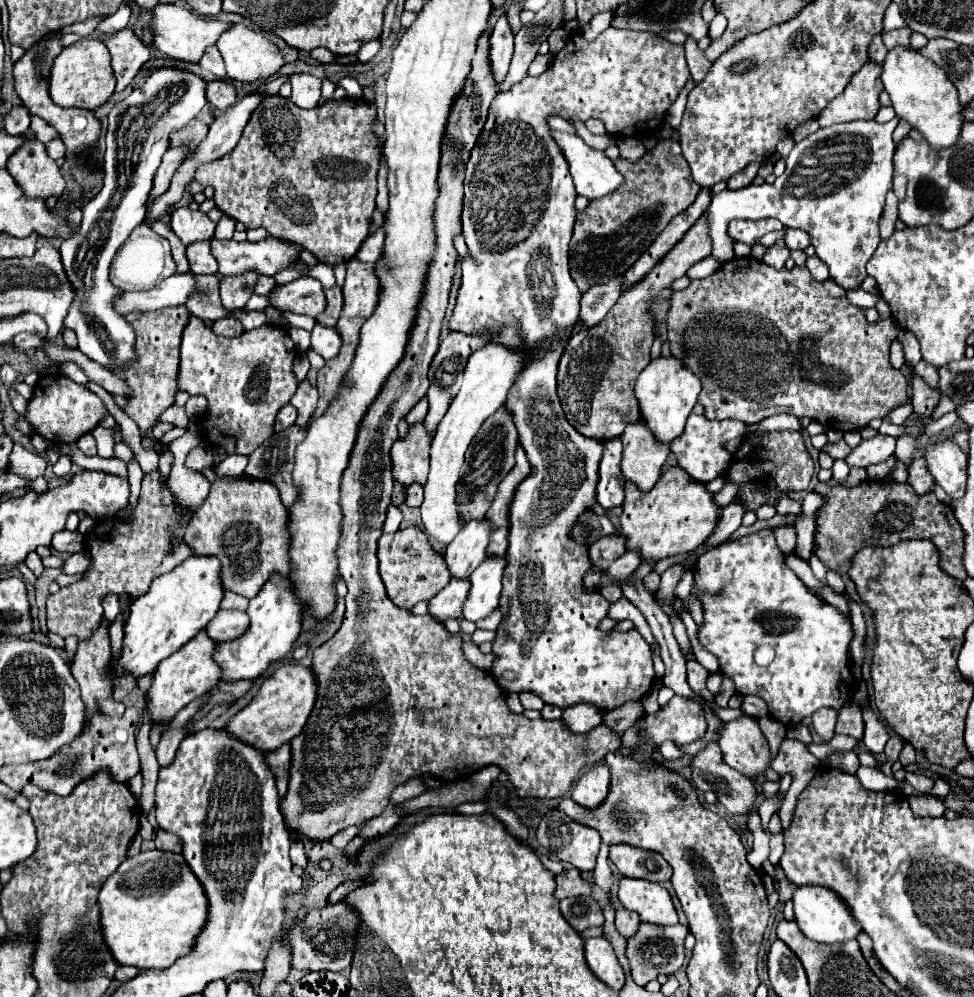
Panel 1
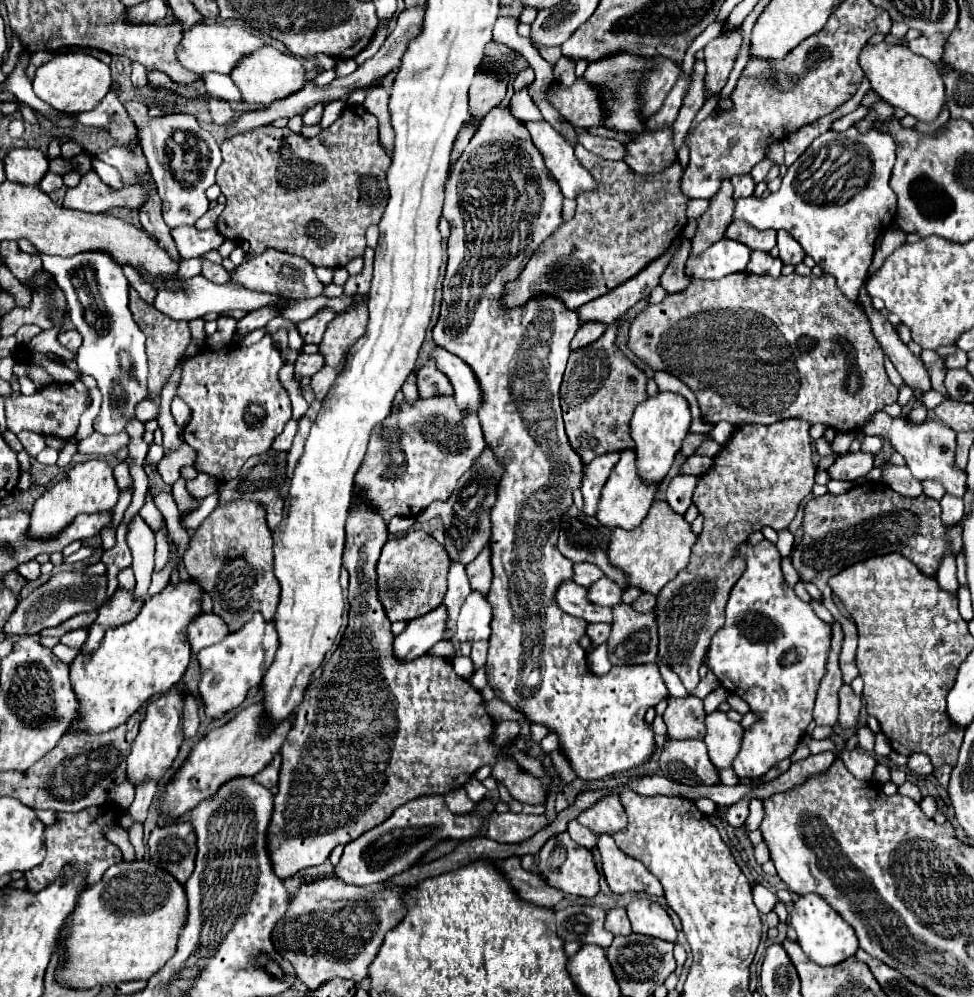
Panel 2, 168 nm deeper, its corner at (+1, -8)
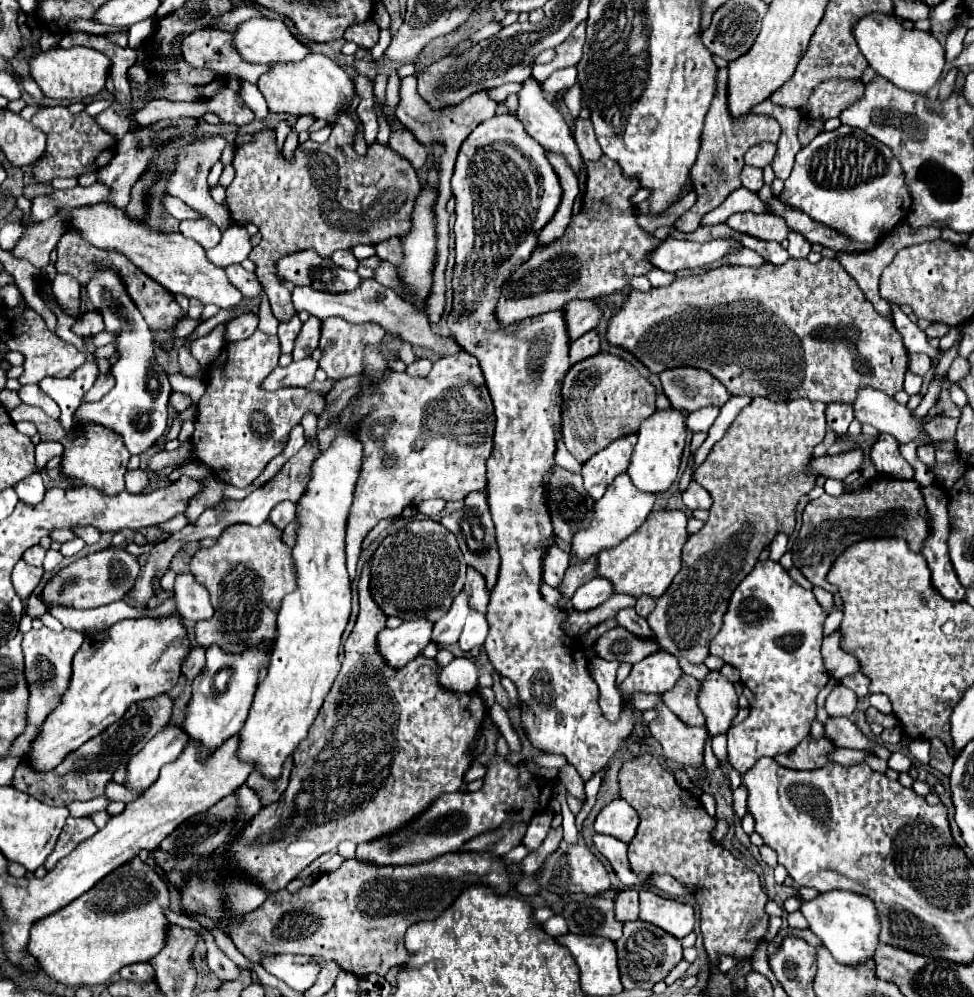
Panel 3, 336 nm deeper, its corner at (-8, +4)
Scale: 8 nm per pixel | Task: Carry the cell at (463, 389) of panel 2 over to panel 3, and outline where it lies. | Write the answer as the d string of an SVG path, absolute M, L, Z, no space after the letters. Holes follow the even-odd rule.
M364 279L364 283L356 289L350 291L348 295L328 295L324 291L316 291L312 287L296 287L292 293L292 301L294 301L294 309L300 311L308 311L310 315L318 317L318 319L326 319L332 315L344 317L350 323L378 323L386 333L392 335L400 335L404 341L408 341L410 345L420 345L420 347L432 347L436 351L440 351L440 355L450 355L452 351L460 351L460 345L456 341L442 339L436 337L430 329L428 317L424 315L424 311L418 311L414 305L404 303L392 289L380 285L374 279Z

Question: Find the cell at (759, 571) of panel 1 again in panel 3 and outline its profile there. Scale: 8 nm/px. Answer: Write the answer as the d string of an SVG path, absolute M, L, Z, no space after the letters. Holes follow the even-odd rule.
M770 559L758 561L754 571L734 589L722 627L710 641L710 655L722 657L726 663L736 667L742 685L754 693L754 699L748 701L748 717L728 731L728 761L736 771L748 771L748 767L752 767L760 757L776 757L792 751L810 733L810 725L816 719L816 695L828 681L828 671L820 655L824 619L826 613L818 605L814 593L794 583L788 571Z

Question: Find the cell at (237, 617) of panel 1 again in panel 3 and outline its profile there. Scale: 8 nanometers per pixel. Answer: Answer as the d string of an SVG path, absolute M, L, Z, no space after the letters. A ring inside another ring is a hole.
M190 573L176 575L174 597L178 605L178 613L186 619L200 621L212 617L212 605L208 599L208 589L204 589Z

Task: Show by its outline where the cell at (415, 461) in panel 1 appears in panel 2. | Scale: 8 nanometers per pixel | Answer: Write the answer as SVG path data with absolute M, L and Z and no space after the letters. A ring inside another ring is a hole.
M419 399L415 405L407 405L403 401L399 413L391 413L375 431L371 433L369 449L361 469L357 471L355 483L367 501L379 509L385 521L391 517L417 517L429 503L447 499L457 479L471 467L471 463L479 457L479 451L485 447L485 437L481 431L481 423L477 417L463 417L453 399Z

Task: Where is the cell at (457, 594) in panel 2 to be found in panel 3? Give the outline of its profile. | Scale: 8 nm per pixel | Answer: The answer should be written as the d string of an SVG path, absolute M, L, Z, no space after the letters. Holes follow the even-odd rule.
M464 591L454 599L452 609L448 611L448 615L444 615L444 619L440 619L438 623L434 623L432 629L432 641L438 643L440 647L448 647L452 643L458 641L460 637L460 627L464 627L464 619L468 615L468 599L464 595Z

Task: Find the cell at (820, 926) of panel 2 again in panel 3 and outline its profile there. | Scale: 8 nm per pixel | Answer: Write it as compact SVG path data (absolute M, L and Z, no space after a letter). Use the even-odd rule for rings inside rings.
M830 891L818 895L808 903L802 903L800 911L808 919L810 931L822 939L822 945L834 955L838 963L856 967L864 965L868 959L874 959L876 947L880 943L880 917L876 913L874 901L866 895L858 895L852 891Z

